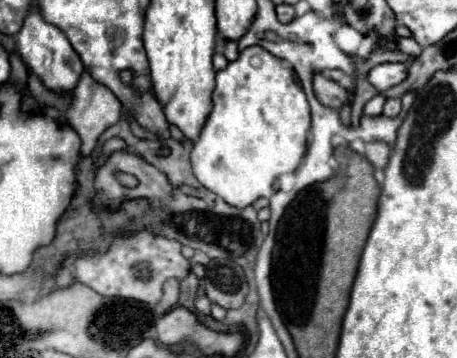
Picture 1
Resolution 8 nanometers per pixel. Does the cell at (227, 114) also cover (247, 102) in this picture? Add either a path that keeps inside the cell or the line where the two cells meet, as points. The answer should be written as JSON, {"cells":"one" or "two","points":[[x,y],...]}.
{"cells":"one","points":[[237,107]]}

